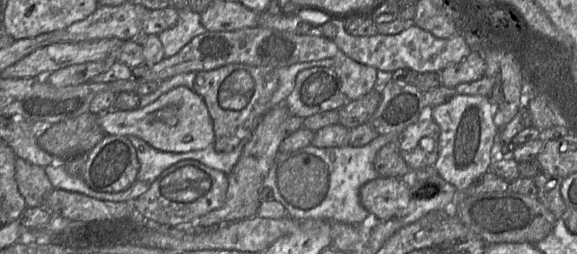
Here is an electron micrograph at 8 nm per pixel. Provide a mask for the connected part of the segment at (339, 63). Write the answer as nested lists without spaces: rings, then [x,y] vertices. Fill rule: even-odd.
[[[338,51],[333,69],[341,82],[341,91],[348,101],[356,100],[375,87],[377,69],[361,64]]]

